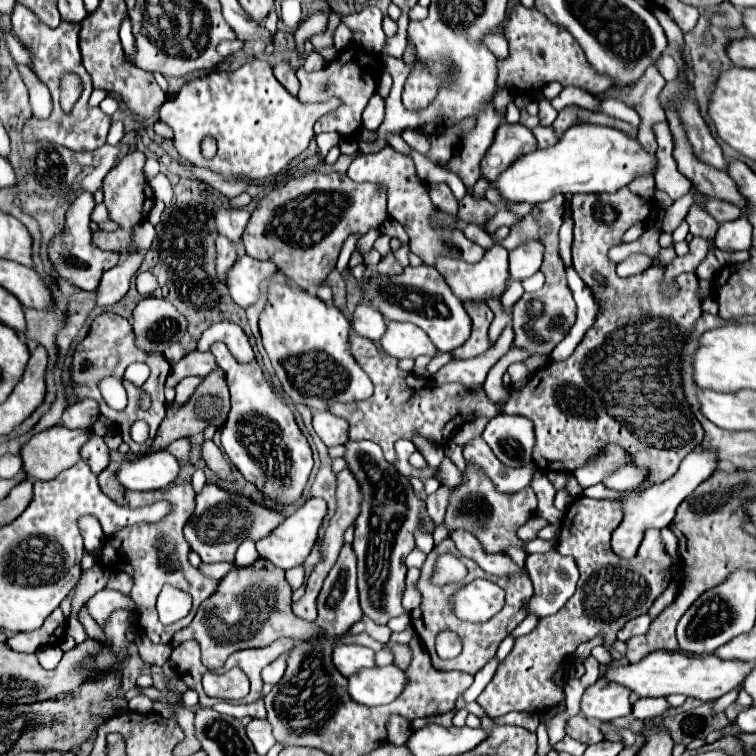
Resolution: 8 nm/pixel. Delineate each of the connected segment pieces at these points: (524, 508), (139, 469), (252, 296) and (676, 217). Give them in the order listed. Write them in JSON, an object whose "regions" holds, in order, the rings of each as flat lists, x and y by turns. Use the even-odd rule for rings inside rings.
{"regions":[[[467,464,463,472,465,480,453,488,447,504,447,514,445,514,445,528,447,532,455,532,459,528,471,532,479,542,485,552,507,552,511,546,523,548,523,540,517,538,517,528,523,526,531,516,537,512,537,496,535,492,527,486,515,494,501,494,495,490,493,482,475,466]],[[163,450,147,454,139,460,129,460,117,470,117,478,127,490,163,490,171,486,179,476,177,458]],[[243,256,235,262,235,266,229,272,229,294,231,298,243,306,249,308,257,302,261,284,269,280,277,272,277,266,271,262,261,262,251,256]],[[692,186,689,193,674,201,674,203,665,211,662,230,672,234,681,224,694,203,695,189]]]}

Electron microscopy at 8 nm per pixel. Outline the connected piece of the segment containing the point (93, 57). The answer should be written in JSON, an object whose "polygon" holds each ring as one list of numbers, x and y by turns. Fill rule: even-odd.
{"polygon":[[109,2,105,12,99,6,93,14,87,16,87,20,81,22,79,44,81,44,82,64,91,74,95,88,103,88,103,90,111,92,113,96,121,98,133,114,147,120,165,102,165,98,163,98,165,92,159,88,159,84,155,82,151,72,145,72,145,70,137,68,135,64,127,62,125,52,121,48,121,40,119,40,119,26,125,20,125,16,127,16,125,2],[99,14,101,14,101,18,99,18]]}

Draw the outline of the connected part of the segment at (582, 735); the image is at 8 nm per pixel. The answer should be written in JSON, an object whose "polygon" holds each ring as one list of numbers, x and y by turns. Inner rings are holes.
{"polygon":[[577,714,567,722,565,734,579,740,579,742,585,742,585,744,593,744,593,742,603,740,603,732,599,730,599,726,591,720,587,720,583,714]]}

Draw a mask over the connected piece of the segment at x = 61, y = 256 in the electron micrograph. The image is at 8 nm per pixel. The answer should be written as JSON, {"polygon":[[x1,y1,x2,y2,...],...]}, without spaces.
{"polygon":[[83,192,83,196,79,196,79,200,75,200,75,204,71,204,67,212,67,228,59,236,55,236,55,240,51,240,49,244,49,258,57,274,83,290,97,290,101,282,101,274,107,268,113,268,121,258,119,252,105,252,93,244,93,230,89,226,93,208,95,208,93,196,89,192]]}

